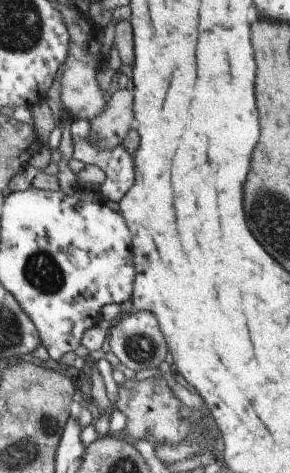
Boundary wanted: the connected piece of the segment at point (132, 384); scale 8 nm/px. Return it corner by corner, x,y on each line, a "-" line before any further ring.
151,377
143,381
129,379
125,386
119,386
118,392
116,407
128,418
126,427
119,435
132,445
137,444
141,438
147,438
154,446
157,443
177,444
190,433
193,422
181,418
179,409
183,404
173,395
163,378
156,380

